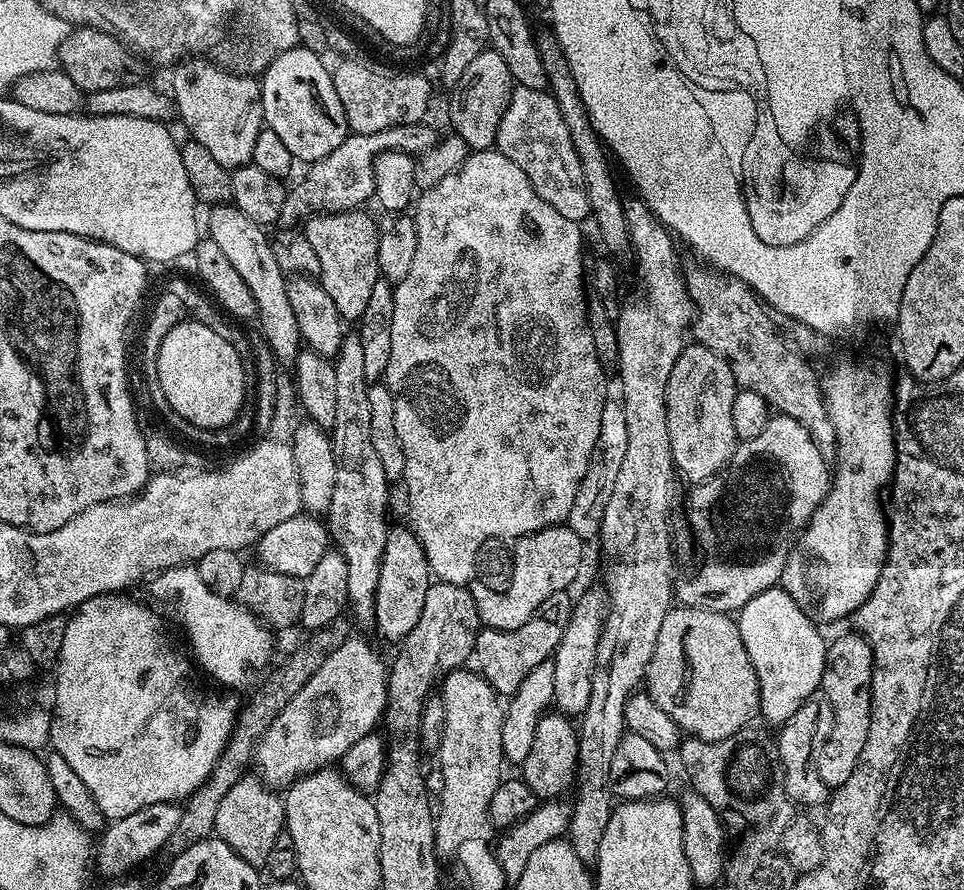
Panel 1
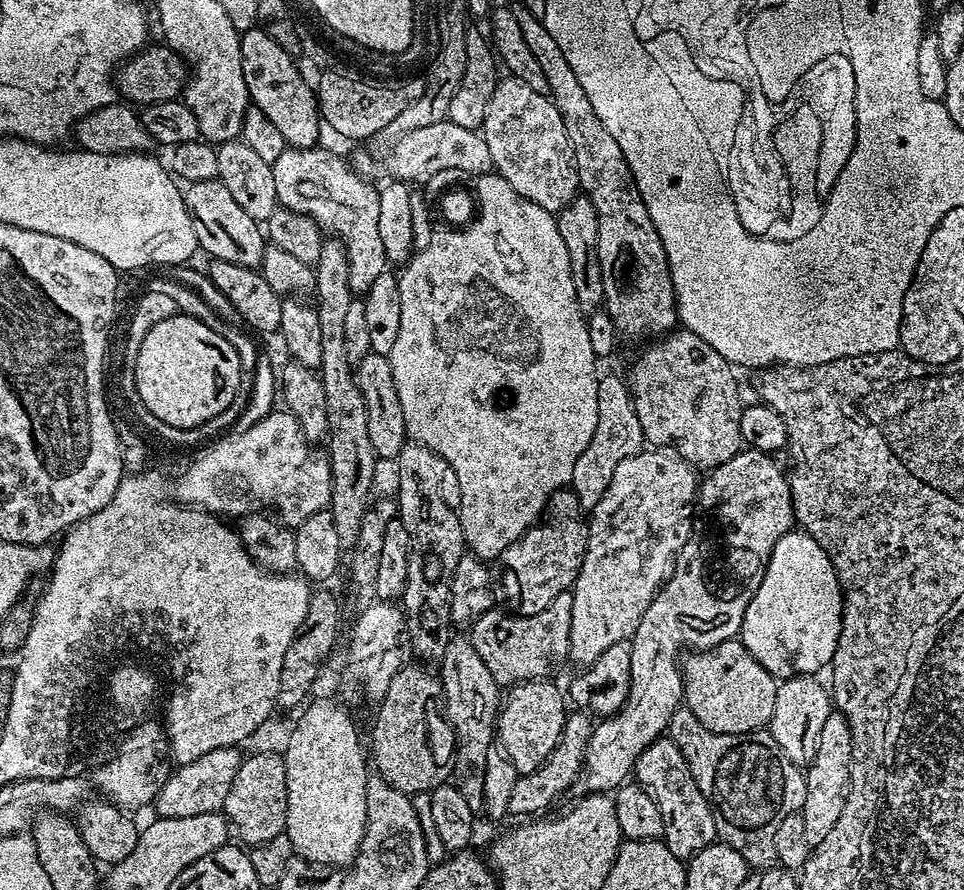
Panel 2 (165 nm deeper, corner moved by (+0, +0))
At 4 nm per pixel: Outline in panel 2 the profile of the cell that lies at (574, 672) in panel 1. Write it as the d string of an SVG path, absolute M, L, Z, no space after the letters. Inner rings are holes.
M641 450L618 462L610 482L600 492L600 501L590 509L588 549L571 589L572 617L566 656L580 664L576 666L593 664L614 646L614 642L627 640L636 633L642 614L646 614L646 606L650 606L678 563L682 547L676 531L684 520L684 508L693 507L697 491L697 469L671 450Z

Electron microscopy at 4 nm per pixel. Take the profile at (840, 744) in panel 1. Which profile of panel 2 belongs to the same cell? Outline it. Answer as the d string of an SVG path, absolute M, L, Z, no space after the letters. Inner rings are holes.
M834 710L822 726L822 738L818 738L818 750L812 763L807 765L808 793L802 809L806 822L806 838L809 845L815 846L834 830L838 818L848 801L848 790L852 786L852 731L848 719Z

